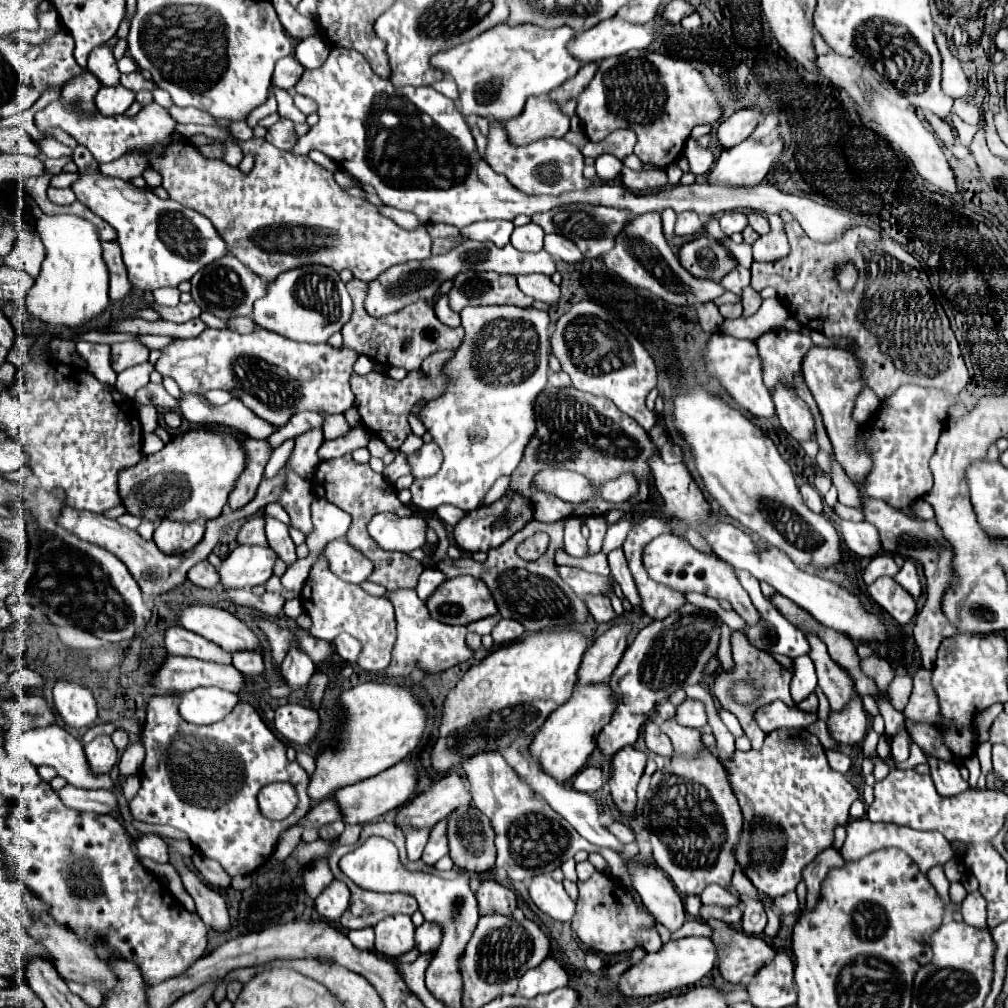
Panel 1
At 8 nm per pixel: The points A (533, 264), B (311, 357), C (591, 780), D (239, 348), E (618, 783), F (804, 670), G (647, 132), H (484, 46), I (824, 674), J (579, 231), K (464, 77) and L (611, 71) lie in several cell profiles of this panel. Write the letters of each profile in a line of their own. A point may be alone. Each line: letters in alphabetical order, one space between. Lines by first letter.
A
B D
C
E
F
G L
H K
I
J

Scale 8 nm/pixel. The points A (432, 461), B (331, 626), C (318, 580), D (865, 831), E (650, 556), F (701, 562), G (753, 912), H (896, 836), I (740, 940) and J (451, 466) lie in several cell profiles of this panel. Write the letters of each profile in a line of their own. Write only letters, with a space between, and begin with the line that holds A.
A
B C
D H
E F
G
I
J

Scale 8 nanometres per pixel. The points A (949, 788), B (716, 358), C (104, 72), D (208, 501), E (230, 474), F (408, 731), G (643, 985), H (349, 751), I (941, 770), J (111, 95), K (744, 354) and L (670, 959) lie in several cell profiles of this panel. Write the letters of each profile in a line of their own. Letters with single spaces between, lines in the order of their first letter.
A I
B K
C
D E
F H
G L
J

